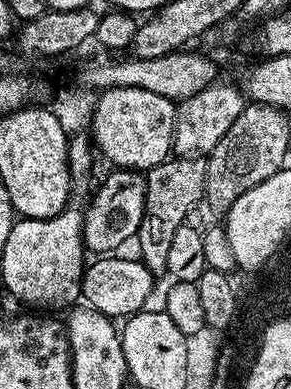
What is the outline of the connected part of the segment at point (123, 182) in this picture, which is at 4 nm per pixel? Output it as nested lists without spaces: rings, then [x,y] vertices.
[[[125,169],[111,170],[111,175],[98,187],[98,192],[90,199],[90,204],[82,211],[82,244],[87,252],[114,253],[117,247],[133,240],[140,229],[144,215],[146,196],[146,176],[140,171]]]

